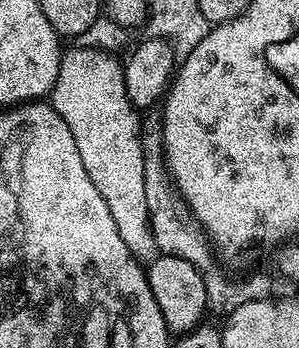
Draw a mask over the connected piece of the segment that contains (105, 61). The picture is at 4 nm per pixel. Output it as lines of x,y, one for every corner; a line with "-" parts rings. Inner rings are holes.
84,46
64,51
49,101
69,126
85,172
109,207
121,240
135,258
150,262
158,250
145,202
143,138
138,113
125,92
122,63
114,58
108,51

